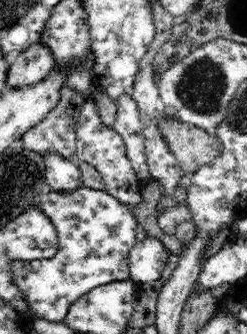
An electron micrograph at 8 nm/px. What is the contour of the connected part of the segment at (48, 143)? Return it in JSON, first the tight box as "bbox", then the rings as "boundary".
{"bbox":[21,86,90,158],"boundary":[[[66,86],[61,91],[58,105],[42,122],[21,135],[22,147],[41,155],[46,151],[66,158],[74,155],[78,143],[76,123],[87,101],[90,97],[83,97],[78,90],[70,90]]]}

